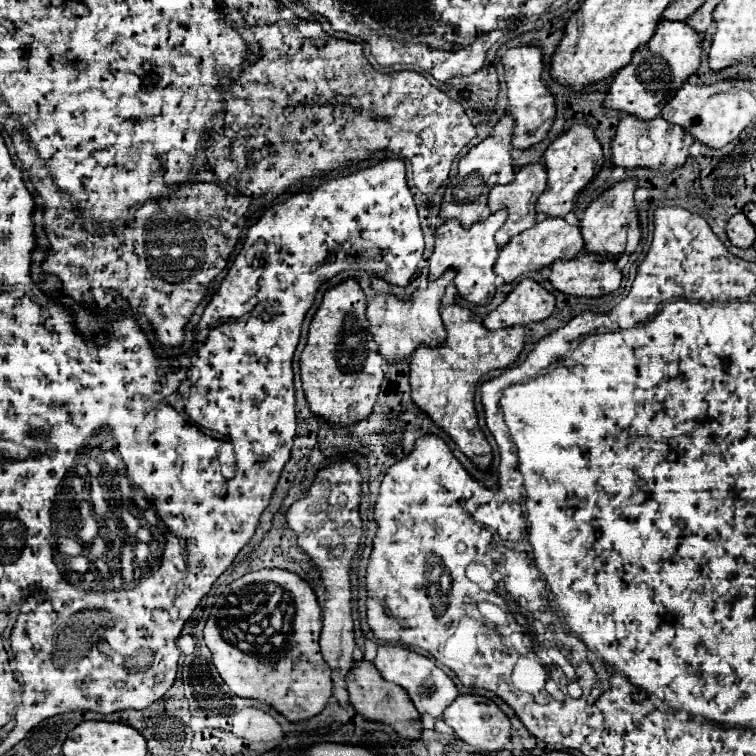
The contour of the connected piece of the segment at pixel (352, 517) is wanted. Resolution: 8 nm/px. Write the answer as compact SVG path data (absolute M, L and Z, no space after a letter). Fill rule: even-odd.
M338 462L324 468L314 478L306 496L294 502L288 510L286 520L298 538L300 548L318 566L324 584L324 628L320 636L320 646L326 664L332 668L332 680L336 686L346 688L346 674L354 662L354 632L352 632L352 598L350 598L350 562L358 550L358 540L362 536L360 520L360 500L362 500L360 472L352 462Z

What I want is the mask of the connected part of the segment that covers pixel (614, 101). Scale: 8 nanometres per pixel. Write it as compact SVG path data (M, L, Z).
M660 20L652 40L638 48L632 62L614 76L602 102L604 108L612 108L616 112L624 112L642 120L656 118L664 104L668 104L668 100L682 88L686 78L698 70L700 54L702 34L694 32L684 22Z

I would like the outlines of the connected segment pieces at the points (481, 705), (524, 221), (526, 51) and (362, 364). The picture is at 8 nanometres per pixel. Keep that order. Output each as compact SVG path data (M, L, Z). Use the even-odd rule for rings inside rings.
M462 694L458 696L442 714L444 722L454 730L456 738L472 746L476 752L496 752L506 748L510 742L510 720L506 714L488 698L474 696L474 694Z
M528 164L528 166L524 166L524 168L516 174L514 182L510 182L510 184L506 184L506 186L496 186L496 188L492 188L492 192L490 192L490 196L488 196L488 208L490 208L490 212L498 212L500 208L508 208L508 212L510 212L506 224L496 232L498 248L504 248L504 244L506 244L510 238L518 236L520 232L524 232L524 230L528 230L528 228L532 228L532 226L536 224L536 210L534 210L534 204L536 204L538 196L540 196L544 190L546 190L546 168L544 168L542 164Z
M518 46L510 48L502 56L504 64L504 80L508 86L508 112L512 114L516 126L512 130L512 146L518 150L526 150L538 142L544 140L548 134L554 116L556 116L556 104L550 94L550 90L544 86L540 74L542 74L542 50L538 46Z
M352 278L328 290L318 312L314 314L308 344L300 358L302 388L308 406L314 416L334 426L350 426L368 418L384 378L384 358L376 352L376 342L366 330L366 306L368 300L358 282Z

